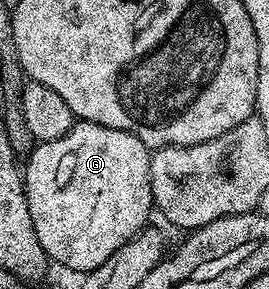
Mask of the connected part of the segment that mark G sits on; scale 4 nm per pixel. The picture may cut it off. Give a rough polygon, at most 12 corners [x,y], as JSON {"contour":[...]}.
{"contour":[[79,121],[26,156],[48,260],[86,273],[153,215],[151,151]]}

